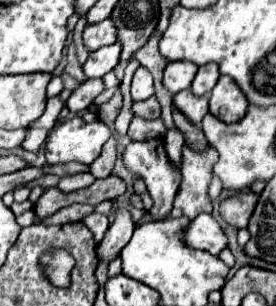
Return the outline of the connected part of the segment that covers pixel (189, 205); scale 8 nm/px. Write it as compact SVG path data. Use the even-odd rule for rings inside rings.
M187 146L183 148L183 166L181 166L181 186L175 196L175 206L183 210L187 218L195 218L203 212L211 212L211 200L207 188L213 176L213 164L217 162L217 152L209 146L207 152L193 152Z

